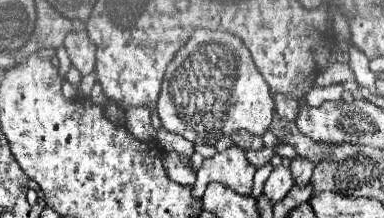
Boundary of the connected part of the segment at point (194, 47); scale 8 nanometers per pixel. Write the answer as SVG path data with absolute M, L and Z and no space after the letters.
M199 30L189 38L189 42L177 52L177 56L167 66L163 88L157 102L157 112L165 130L181 134L193 144L203 142L215 146L215 142L221 136L231 136L239 130L247 130L251 134L263 136L273 120L273 98L269 86L265 84L263 76L259 74L257 66L251 60L249 50L237 36Z

